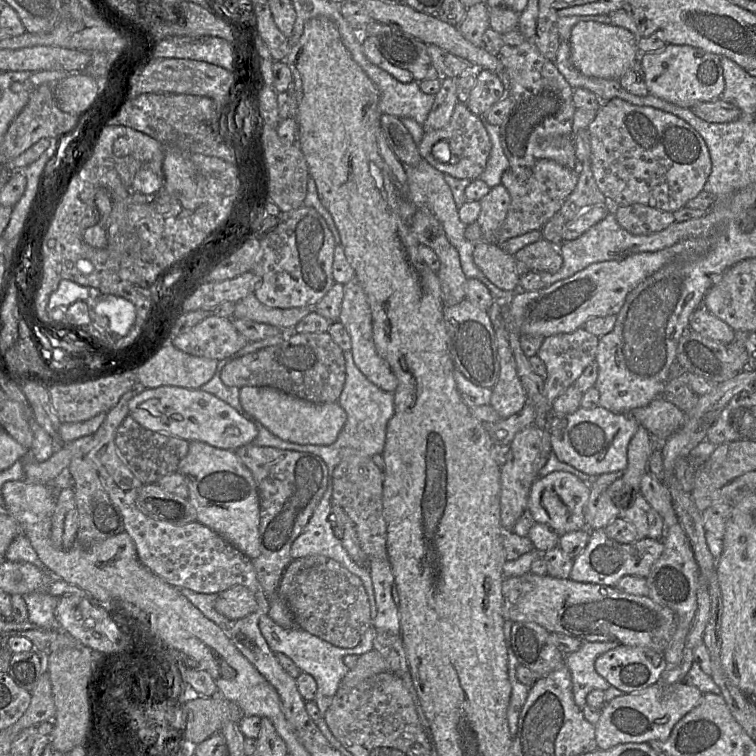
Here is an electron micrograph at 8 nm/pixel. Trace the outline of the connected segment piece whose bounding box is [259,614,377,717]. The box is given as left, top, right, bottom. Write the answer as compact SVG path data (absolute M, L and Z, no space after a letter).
M268 614L260 617L259 628L274 653L285 654L293 660L302 672L314 677L317 683L317 693L314 701L322 717L330 706L340 682L349 671L349 668L344 664L343 658L349 654L362 655L373 650L377 633L374 627L370 627L365 631L357 646L354 648L341 648L303 630L297 625L292 628L283 628L275 623Z

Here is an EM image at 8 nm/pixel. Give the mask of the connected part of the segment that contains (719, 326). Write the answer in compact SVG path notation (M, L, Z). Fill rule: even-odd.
M702 305L690 316L689 329L726 345L734 341L734 330Z

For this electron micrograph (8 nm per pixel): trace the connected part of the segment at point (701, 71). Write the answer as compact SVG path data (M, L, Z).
M667 44L658 52L640 54L649 94L682 108L721 97L725 82L720 56L688 45Z

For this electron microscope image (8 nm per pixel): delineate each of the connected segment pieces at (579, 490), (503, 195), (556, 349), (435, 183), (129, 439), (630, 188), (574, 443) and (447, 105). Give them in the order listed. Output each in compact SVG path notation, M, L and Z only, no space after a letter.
M556 471L537 478L533 483L527 505L527 514L534 523L545 524L559 535L586 529L585 509L590 495L590 486L576 476Z
M503 185L491 188L490 192L479 200L481 211L476 222L482 233L482 240L496 243L499 230L507 216L511 197Z
M579 328L571 333L562 333L545 337L537 356L545 363L547 376L544 379L545 396L550 404L575 384L585 368L595 361L599 337Z
M423 158L416 166L405 167L405 172L407 176L407 198L418 208L426 206L440 221L448 240L457 249L459 253L461 267L465 276L468 279L476 278L483 282L488 287L494 299L508 300L508 302L510 302L511 304L511 301L519 291L501 290L500 288L492 284L474 263L473 251L475 248L475 243L467 240L464 236L467 225L464 224L459 218L458 208L454 202L451 189L444 180L444 174L434 168Z
M130 415L120 424L115 436L119 455L143 484L156 484L163 476L175 472L189 450L189 443L170 434L146 429Z
M614 98L602 103L587 129L593 177L611 205L643 204L673 213L704 190L711 172L709 151L699 133L681 118L653 107L637 106Z
M602 407L579 408L573 414L549 421L551 451L556 457L577 470L597 477L623 471L627 466L627 449L639 423L626 414L616 414Z
M442 78L442 85L423 124L424 132L445 127L451 119L454 108L459 102L456 91L458 78Z

